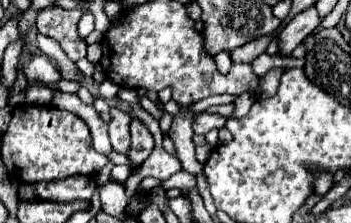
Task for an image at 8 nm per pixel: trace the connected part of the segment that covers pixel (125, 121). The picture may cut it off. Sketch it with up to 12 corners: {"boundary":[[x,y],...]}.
{"boundary":[[111,108],[109,138],[115,152],[131,150],[131,117]]}

